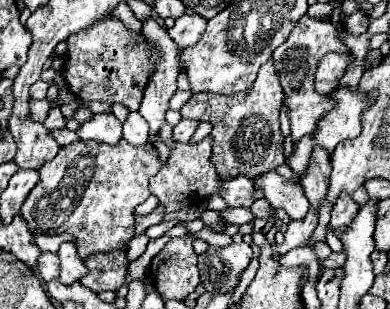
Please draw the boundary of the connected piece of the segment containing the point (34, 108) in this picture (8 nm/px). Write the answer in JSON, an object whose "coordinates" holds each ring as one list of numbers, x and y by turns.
{"coordinates":[[32,99,32,103,30,103,32,119,34,119,34,121,40,121,40,123,44,123,44,119,48,117,48,111,50,111,50,109,52,109,52,105,50,105,48,99,44,99,44,101]]}

